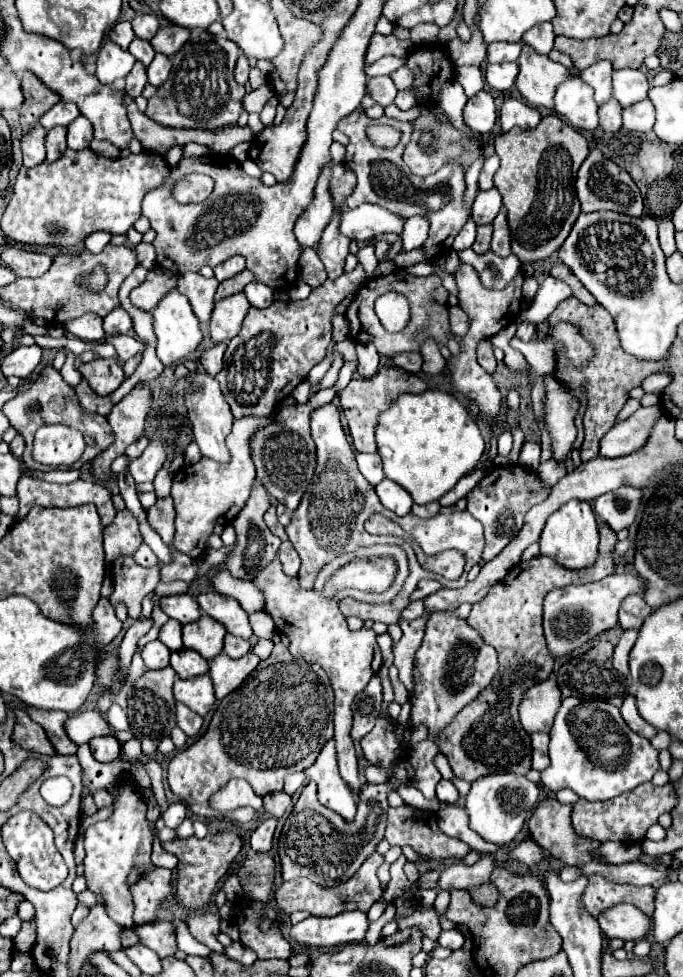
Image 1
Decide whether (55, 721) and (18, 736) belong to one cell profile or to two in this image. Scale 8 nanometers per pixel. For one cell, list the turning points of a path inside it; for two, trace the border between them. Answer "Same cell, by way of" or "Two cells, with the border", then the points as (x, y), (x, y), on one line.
Two cells, with the border (26, 710), (31, 720), (34, 720), (45, 729), (57, 754)

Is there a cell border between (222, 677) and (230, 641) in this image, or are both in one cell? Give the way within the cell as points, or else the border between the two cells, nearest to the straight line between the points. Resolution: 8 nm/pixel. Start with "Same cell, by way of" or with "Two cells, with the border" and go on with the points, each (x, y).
Two cells, with the border (222, 653), (237, 659), (252, 651)

